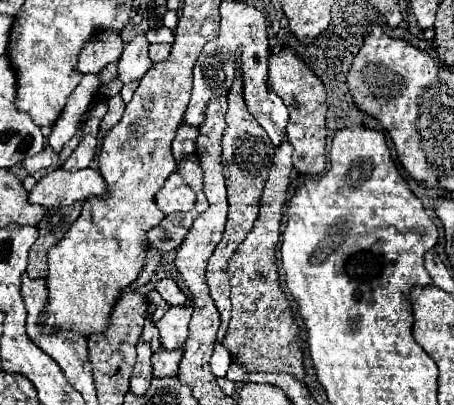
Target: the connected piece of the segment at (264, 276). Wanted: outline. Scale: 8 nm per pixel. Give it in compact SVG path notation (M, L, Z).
M285 140L277 146L273 156L271 172L265 180L263 196L259 202L259 218L253 224L253 230L239 244L237 252L229 258L227 274L231 278L231 302L233 318L225 334L225 348L231 352L233 360L249 372L287 372L303 380L303 350L299 328L295 326L295 310L281 290L279 272L277 272L277 242L279 226L283 216L283 202L287 198L289 176L293 170L291 162L293 146Z

